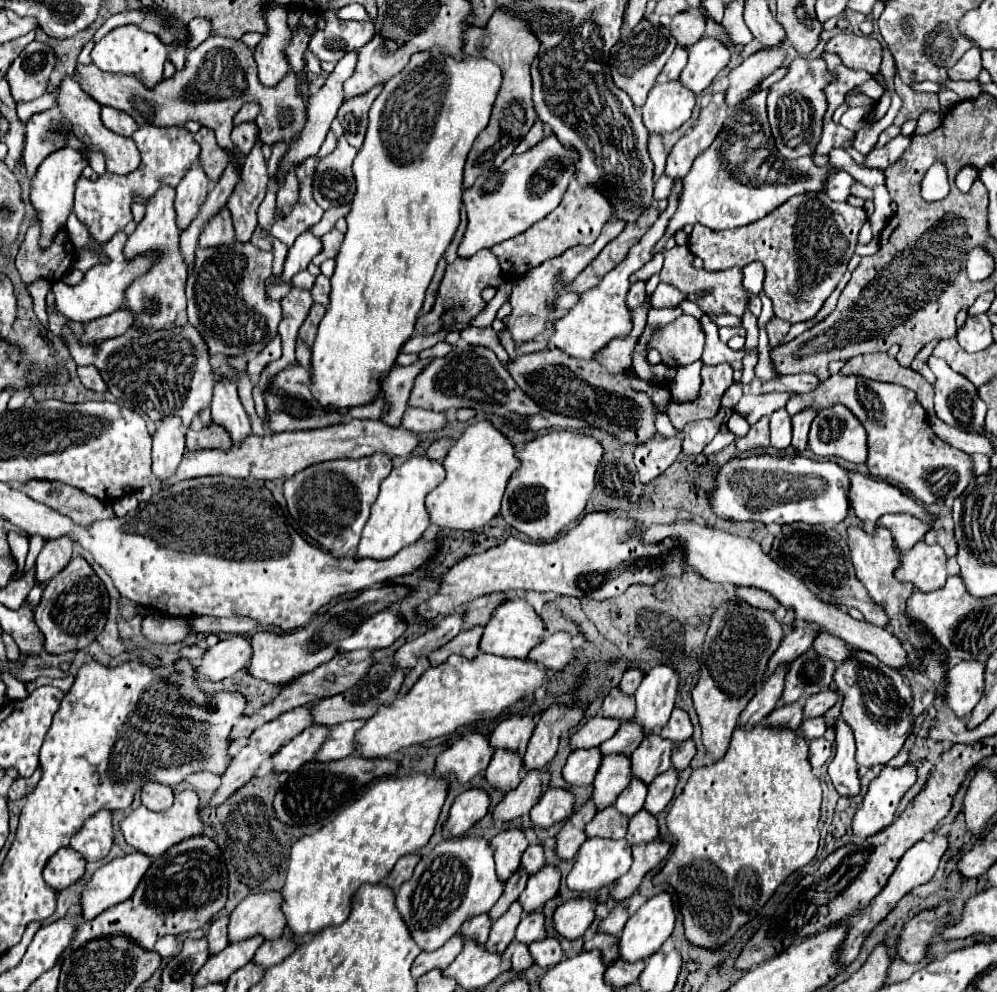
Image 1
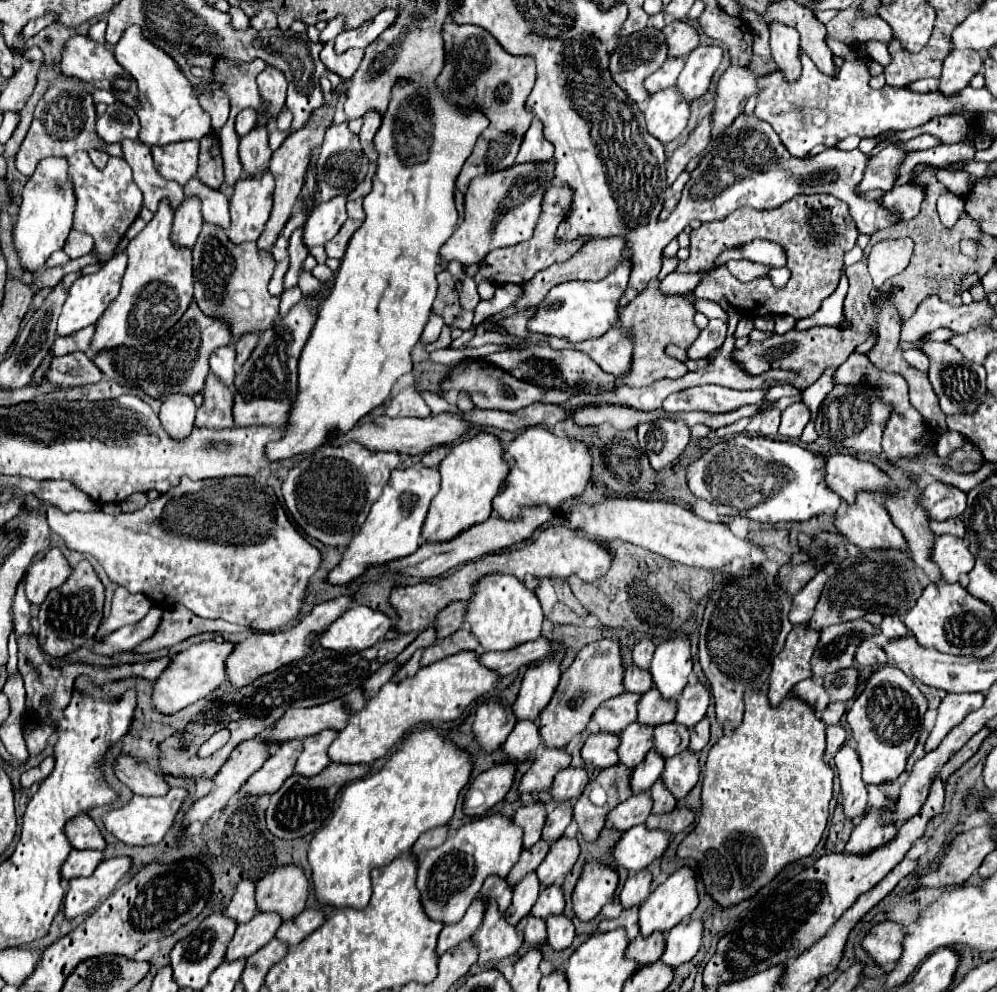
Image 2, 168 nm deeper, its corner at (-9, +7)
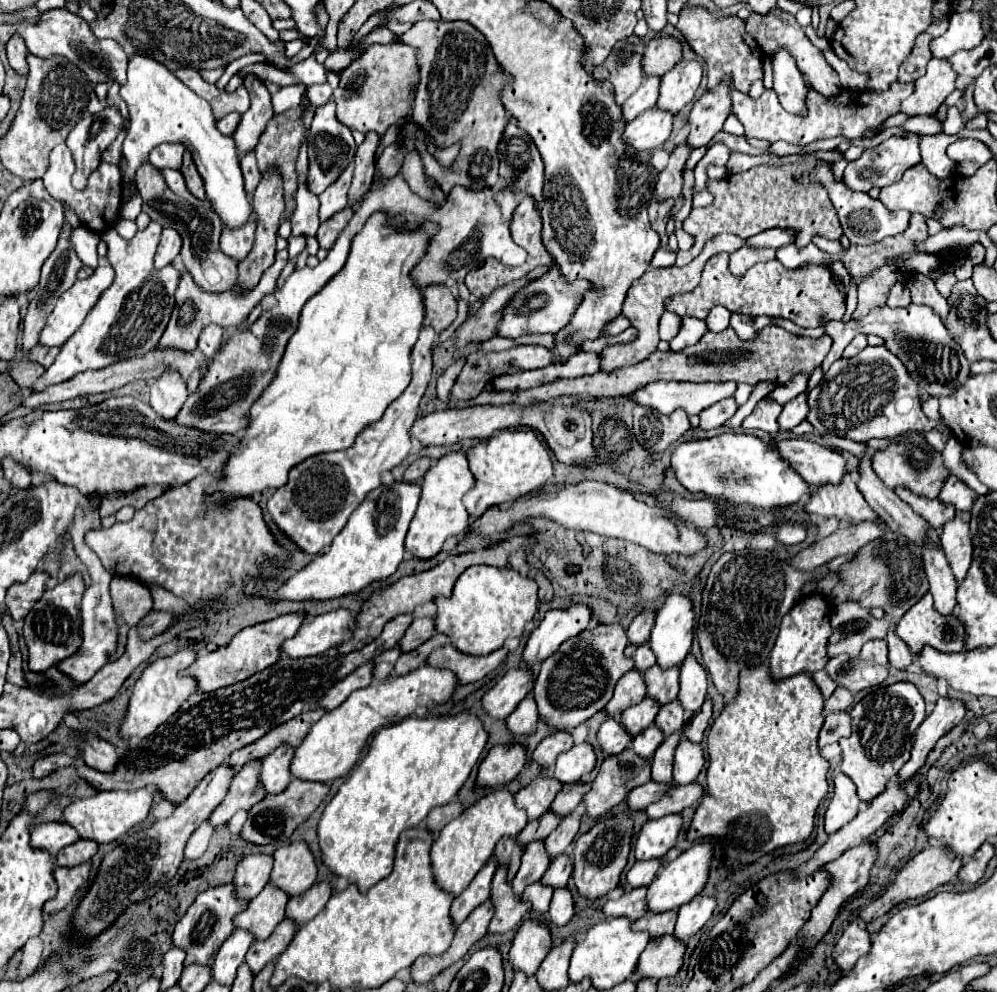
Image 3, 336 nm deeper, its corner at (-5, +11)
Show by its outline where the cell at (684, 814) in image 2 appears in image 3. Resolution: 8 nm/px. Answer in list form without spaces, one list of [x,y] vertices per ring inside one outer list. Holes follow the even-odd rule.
[[[691,782],[687,786],[673,786],[663,794],[659,802],[653,802],[647,808],[649,816],[667,816],[667,814],[681,814],[685,808],[695,806],[699,798],[703,796],[703,788],[697,782]]]

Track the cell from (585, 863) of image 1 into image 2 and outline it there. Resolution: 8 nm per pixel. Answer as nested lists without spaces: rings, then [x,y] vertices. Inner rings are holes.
[[[639,824],[621,836],[617,848],[613,850],[613,858],[629,872],[639,872],[655,858],[663,856],[669,842],[671,834],[665,830],[649,830],[645,824]]]

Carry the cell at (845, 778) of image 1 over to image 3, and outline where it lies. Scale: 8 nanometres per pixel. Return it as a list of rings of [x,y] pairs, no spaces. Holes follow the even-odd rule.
[[[835,772],[833,778],[835,790],[833,798],[829,802],[829,808],[825,812],[825,832],[831,834],[851,822],[855,814],[859,812],[859,796],[857,796],[857,786],[851,782],[849,776],[843,772]]]

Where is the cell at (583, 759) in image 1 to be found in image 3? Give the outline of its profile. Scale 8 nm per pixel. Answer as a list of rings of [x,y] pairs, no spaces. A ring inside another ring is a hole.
[[[613,718],[605,720],[597,732],[597,742],[603,750],[603,754],[607,756],[613,756],[613,754],[619,754],[627,748],[631,738],[627,738],[627,732],[619,726],[619,722],[615,722]]]

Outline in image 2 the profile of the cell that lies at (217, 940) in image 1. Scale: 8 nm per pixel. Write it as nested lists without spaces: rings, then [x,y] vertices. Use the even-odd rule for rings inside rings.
[[[249,878],[239,882],[237,892],[233,894],[231,904],[225,910],[225,914],[229,918],[233,918],[237,922],[249,922],[255,916],[255,912],[257,912],[257,906],[255,906],[255,884],[257,882],[251,882]]]

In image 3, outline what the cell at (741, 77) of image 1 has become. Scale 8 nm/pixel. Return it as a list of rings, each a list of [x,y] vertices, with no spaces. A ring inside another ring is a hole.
[[[725,76],[723,82],[707,90],[693,104],[693,110],[689,114],[691,134],[687,138],[687,144],[691,148],[705,146],[723,128],[723,122],[731,114],[731,90],[733,82],[729,76]]]

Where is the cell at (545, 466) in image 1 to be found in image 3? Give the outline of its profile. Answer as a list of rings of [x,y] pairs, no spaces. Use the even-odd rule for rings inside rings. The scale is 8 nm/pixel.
[[[503,430],[491,436],[487,442],[477,444],[467,450],[469,468],[477,478],[475,490],[467,494],[465,506],[471,516],[481,516],[489,506],[499,506],[511,502],[505,498],[523,498],[513,494],[533,494],[541,490],[553,478],[553,464],[549,460],[547,444],[535,434],[535,430]]]

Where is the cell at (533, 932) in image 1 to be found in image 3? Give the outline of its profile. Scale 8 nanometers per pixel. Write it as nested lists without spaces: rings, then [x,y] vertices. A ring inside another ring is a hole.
[[[561,854],[559,858],[555,858],[547,872],[543,874],[541,878],[541,884],[543,886],[549,886],[549,888],[565,888],[567,886],[567,880],[571,876],[571,870],[573,870],[573,860],[569,854]]]

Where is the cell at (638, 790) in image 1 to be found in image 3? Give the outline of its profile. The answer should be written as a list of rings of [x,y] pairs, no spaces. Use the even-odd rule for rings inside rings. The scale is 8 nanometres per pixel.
[[[651,724],[647,730],[643,730],[643,734],[639,734],[635,740],[633,740],[633,750],[635,754],[639,754],[641,758],[645,760],[651,760],[655,750],[661,746],[663,742],[663,736],[659,734],[659,730],[655,730],[655,726]]]

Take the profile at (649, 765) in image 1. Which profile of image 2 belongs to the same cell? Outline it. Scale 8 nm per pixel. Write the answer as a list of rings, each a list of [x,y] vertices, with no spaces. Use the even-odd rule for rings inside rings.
[[[677,722],[655,726],[655,750],[665,758],[683,752],[689,746],[689,730]]]

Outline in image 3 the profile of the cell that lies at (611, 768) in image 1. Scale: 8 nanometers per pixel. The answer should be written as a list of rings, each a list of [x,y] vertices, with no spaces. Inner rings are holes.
[[[643,698],[643,702],[631,706],[631,710],[625,710],[621,716],[621,726],[623,730],[635,738],[637,734],[641,734],[647,726],[653,724],[655,716],[659,712],[659,704],[655,704],[651,698]]]

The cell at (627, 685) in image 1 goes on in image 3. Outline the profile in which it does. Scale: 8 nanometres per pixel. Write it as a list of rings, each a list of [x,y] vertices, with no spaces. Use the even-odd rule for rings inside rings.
[[[645,610],[641,612],[639,616],[635,616],[635,620],[631,622],[629,630],[627,630],[627,638],[633,646],[641,646],[649,640],[649,634],[651,634],[651,628],[653,628],[653,620],[655,620],[655,614]]]

